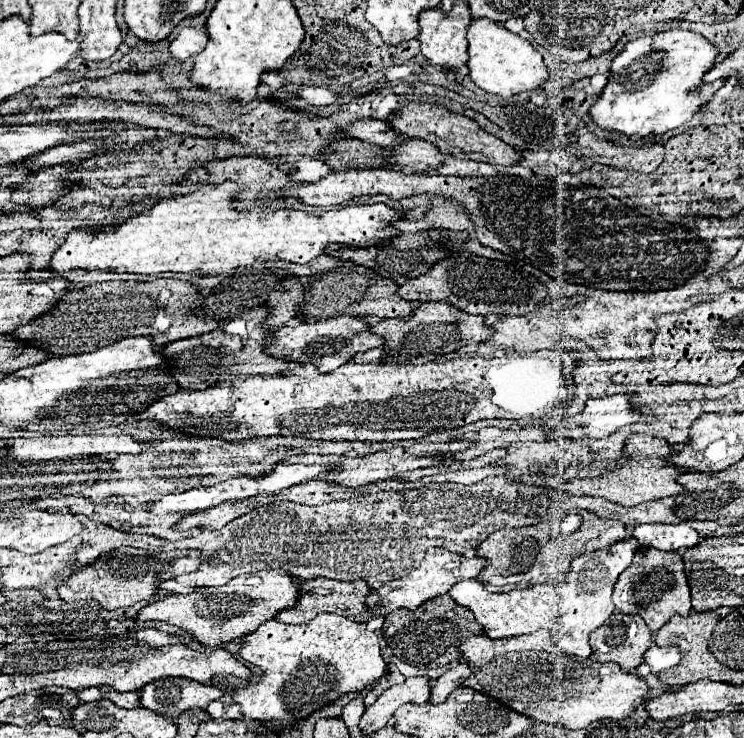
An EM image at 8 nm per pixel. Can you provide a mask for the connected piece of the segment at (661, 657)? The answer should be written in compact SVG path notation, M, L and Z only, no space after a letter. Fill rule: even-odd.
M656 644L650 646L650 650L644 654L644 662L658 674L662 670L668 670L680 662L682 654L676 648L660 648Z

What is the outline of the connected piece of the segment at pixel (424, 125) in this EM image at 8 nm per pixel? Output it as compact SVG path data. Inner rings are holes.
M408 102L404 104L398 112L392 114L390 126L404 136L412 138L424 138L430 144L434 144L444 156L458 156L458 158L470 158L476 162L490 162L490 164L502 164L502 166L512 166L520 158L520 154L502 142L500 138L488 134L482 130L472 118L456 114L448 110L442 104L432 104L432 102Z

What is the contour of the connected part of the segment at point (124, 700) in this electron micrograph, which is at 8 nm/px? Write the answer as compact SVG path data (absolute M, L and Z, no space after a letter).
M102 686L100 688L102 690L102 696L104 698L108 698L108 700L112 700L116 706L120 706L120 708L138 708L140 706L140 696L138 696L138 692L116 692L116 690L112 690L112 688L108 688L108 686Z

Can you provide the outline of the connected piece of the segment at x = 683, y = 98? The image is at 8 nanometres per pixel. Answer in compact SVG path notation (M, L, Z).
M668 30L654 36L642 36L624 46L624 50L614 58L610 68L608 84L600 96L600 100L590 108L592 120L610 132L622 132L626 136L642 138L650 134L664 134L672 128L678 128L692 120L692 116L710 100L710 96L724 84L724 80L716 82L702 82L704 74L714 66L718 56L716 46L708 42L702 34L692 30Z

